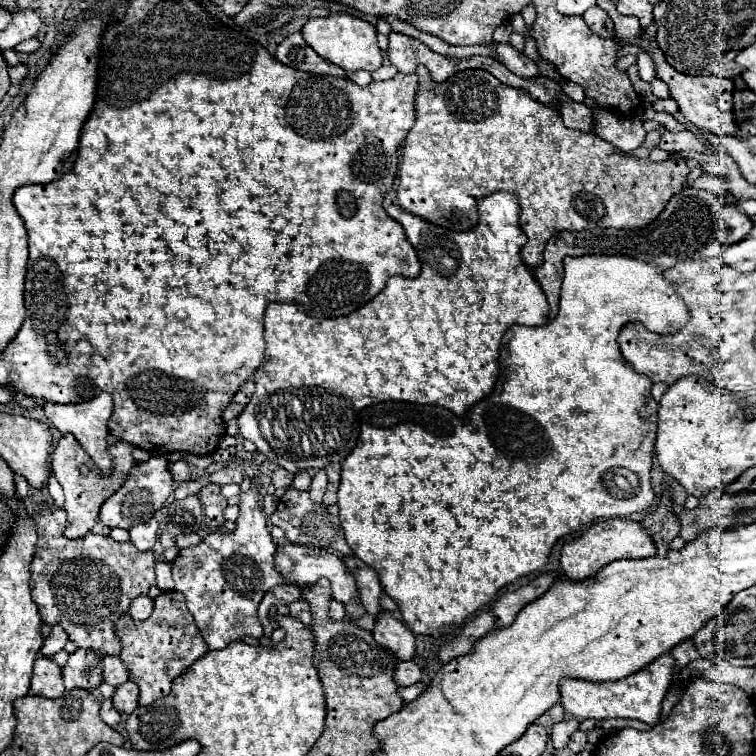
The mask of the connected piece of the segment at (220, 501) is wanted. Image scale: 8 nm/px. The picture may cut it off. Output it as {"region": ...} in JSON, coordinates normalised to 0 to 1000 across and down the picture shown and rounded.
{"region":[[[274,640],[266,651],[266,664],[271,669],[271,683],[274,683],[274,693],[279,698],[292,698],[298,693],[298,672],[300,672],[300,661],[292,656],[290,651],[290,640]]]}

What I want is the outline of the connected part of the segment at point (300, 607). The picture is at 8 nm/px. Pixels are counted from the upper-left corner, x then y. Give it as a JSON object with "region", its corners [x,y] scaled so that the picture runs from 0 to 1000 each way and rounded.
{"region":[[[393,794],[393,796],[388,796],[385,802],[382,802],[382,812],[388,815],[388,817],[393,817],[393,820],[398,820],[401,825],[411,825],[411,810],[409,810],[409,802],[406,802],[406,796],[401,796],[401,794]]]}

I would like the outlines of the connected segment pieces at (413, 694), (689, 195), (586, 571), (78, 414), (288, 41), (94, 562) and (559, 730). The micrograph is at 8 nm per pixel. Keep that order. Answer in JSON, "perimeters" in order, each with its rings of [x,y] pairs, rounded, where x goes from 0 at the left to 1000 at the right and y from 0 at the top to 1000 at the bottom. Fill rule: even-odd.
{"perimeters":[[[[546,905],[546,907],[541,907],[541,910],[525,910],[525,918],[530,921],[530,926],[538,931],[538,929],[544,929],[544,926],[549,926],[557,915],[562,913],[562,905]]],[[[903,249],[898,257],[893,257],[885,265],[880,278],[853,302],[845,302],[845,304],[784,302],[784,304],[769,304],[769,307],[747,304],[742,310],[734,310],[721,325],[718,349],[710,352],[705,362],[724,392],[726,423],[731,423],[737,415],[737,402],[739,402],[739,384],[742,384],[742,368],[745,368],[745,339],[819,336],[819,339],[851,344],[856,349],[864,349],[874,360],[880,360],[901,344],[951,339],[956,325],[983,317],[993,302],[996,302],[993,288],[978,272],[972,272],[967,267],[959,270],[954,257]]],[[[808,685],[779,696],[763,714],[750,717],[742,725],[742,751],[753,767],[771,770],[776,765],[784,765],[806,743],[813,743],[821,738],[858,738],[864,733],[866,733],[866,720],[858,712],[858,706],[851,704],[848,693],[837,688]]],[[[134,519],[123,529],[104,532],[104,534],[70,534],[70,532],[60,532],[57,542],[60,542],[60,550],[67,556],[67,561],[81,571],[81,577],[97,574],[99,582],[104,585],[104,590],[131,616],[131,622],[136,627],[147,624],[147,606],[142,601],[142,577],[144,577],[144,571],[142,571],[142,556],[144,556],[147,542],[149,542],[149,526],[142,519]]],[[[396,42],[380,48],[369,61],[366,61],[366,79],[374,82],[377,87],[403,93],[411,98],[427,98],[427,101],[448,101],[459,103],[459,95],[454,95],[448,87],[433,82],[425,77],[403,53]]],[[[52,664],[49,675],[57,677],[46,677],[46,698],[52,714],[41,746],[41,786],[52,802],[57,825],[83,828],[83,833],[91,839],[94,849],[99,849],[102,857],[126,860],[136,868],[155,868],[160,860],[160,849],[149,836],[149,823],[155,823],[157,815],[171,807],[173,791],[194,786],[194,780],[205,772],[205,733],[200,728],[184,730],[173,717],[152,717],[147,709],[134,709],[123,704],[118,704],[110,714],[89,714],[83,709],[83,672]]],[[[750,950],[750,952],[739,955],[739,958],[734,958],[729,963],[729,984],[731,984],[731,989],[734,992],[747,989],[750,981],[753,981],[753,974],[763,966],[763,960],[766,960],[766,955],[761,950]]]]}

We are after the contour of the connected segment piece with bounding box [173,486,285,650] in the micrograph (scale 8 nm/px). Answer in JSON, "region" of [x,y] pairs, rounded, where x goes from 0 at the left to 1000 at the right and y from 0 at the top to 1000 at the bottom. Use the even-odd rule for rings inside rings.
{"region":[[[337,643],[327,653],[319,653],[319,683],[313,685],[313,698],[311,704],[276,704],[263,720],[242,725],[237,735],[229,743],[229,767],[231,767],[231,780],[245,786],[247,804],[258,817],[258,825],[263,836],[269,839],[276,860],[290,860],[298,857],[306,849],[316,849],[324,841],[345,844],[348,831],[340,813],[340,806],[348,786],[369,772],[377,770],[377,762],[364,754],[364,733],[366,722],[353,701],[353,685],[343,669],[343,651]]]}

